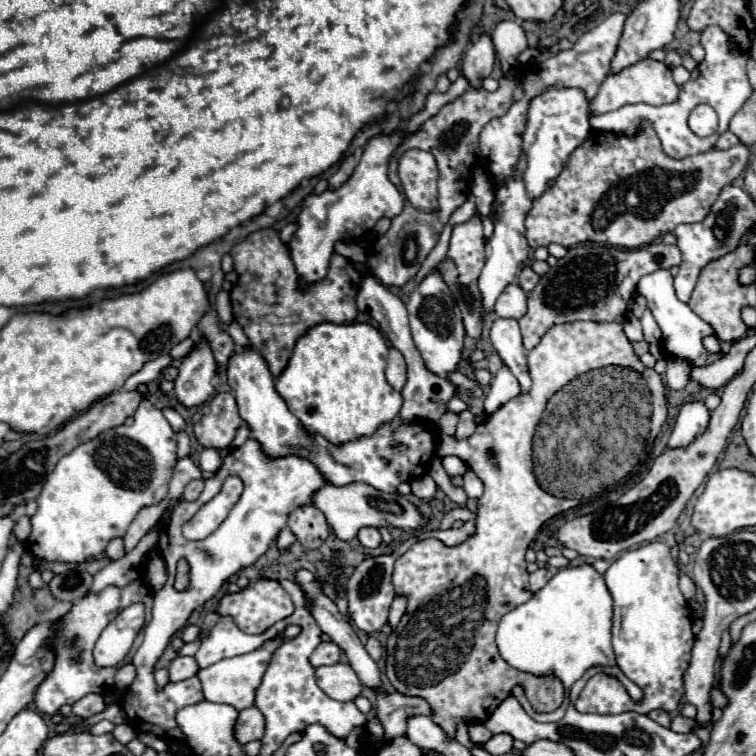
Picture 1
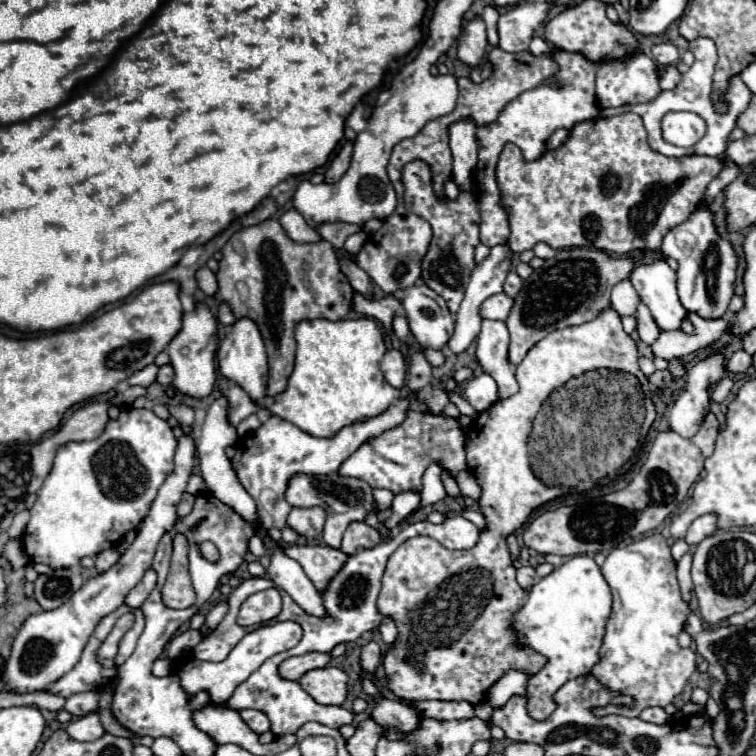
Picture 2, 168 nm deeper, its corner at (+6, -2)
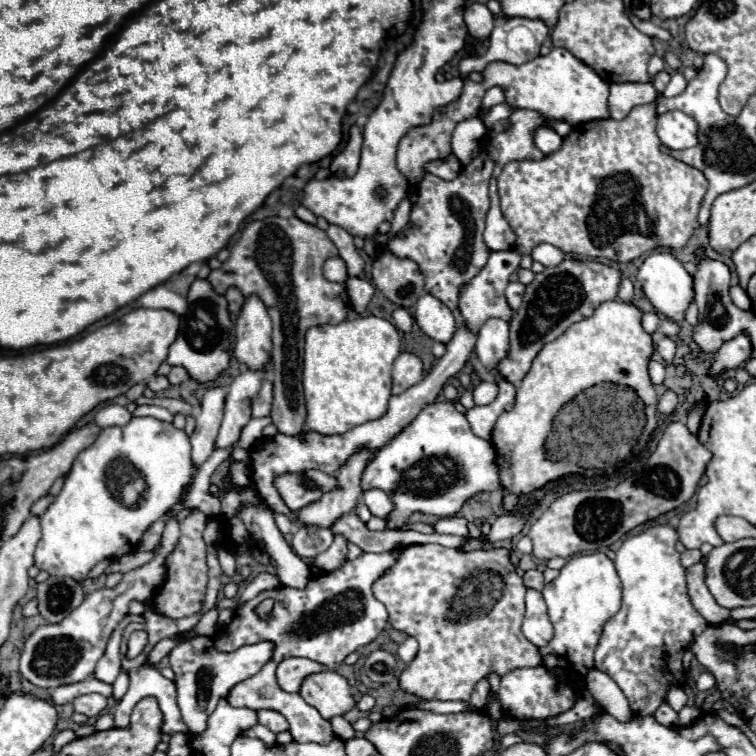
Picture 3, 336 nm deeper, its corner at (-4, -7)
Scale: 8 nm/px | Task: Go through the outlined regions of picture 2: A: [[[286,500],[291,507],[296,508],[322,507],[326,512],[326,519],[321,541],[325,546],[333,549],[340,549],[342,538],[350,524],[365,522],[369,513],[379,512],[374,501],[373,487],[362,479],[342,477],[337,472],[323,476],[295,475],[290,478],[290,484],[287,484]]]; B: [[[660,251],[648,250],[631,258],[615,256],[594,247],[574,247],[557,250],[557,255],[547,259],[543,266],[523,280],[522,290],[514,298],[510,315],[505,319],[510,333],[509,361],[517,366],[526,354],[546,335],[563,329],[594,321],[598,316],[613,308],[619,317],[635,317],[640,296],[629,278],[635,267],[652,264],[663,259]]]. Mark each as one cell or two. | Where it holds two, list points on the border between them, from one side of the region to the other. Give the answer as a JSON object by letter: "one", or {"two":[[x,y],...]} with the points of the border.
{"A":"one","B":{"two":[[628,279],[621,280],[611,289],[611,307]]}}

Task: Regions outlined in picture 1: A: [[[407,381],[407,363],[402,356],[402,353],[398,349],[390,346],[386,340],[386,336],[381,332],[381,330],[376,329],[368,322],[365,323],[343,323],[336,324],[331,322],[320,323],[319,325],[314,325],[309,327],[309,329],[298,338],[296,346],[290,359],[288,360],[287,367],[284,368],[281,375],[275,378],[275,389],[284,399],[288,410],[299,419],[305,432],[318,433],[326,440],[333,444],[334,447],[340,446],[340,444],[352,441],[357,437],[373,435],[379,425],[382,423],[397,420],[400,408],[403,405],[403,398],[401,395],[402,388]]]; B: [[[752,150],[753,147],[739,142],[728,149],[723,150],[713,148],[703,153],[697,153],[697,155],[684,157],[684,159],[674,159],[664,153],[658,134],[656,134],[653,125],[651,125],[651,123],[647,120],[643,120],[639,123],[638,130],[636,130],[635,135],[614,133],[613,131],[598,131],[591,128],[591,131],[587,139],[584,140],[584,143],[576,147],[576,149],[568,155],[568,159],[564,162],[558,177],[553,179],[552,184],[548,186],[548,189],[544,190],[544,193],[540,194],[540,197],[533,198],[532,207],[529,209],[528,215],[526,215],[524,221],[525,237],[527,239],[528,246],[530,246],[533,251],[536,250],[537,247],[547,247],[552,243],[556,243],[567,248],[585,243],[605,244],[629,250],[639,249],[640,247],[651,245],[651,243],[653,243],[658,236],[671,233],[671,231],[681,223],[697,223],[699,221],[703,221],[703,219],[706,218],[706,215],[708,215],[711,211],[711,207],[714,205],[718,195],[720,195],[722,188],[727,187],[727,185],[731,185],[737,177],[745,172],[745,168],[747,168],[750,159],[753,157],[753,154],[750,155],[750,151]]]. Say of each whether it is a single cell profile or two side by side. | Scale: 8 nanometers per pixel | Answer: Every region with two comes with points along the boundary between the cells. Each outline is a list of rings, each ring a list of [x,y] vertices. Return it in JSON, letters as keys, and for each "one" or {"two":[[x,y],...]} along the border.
{"A":{"two":[[390,346],[386,357],[384,376],[387,382],[400,392]]},"B":"one"}

